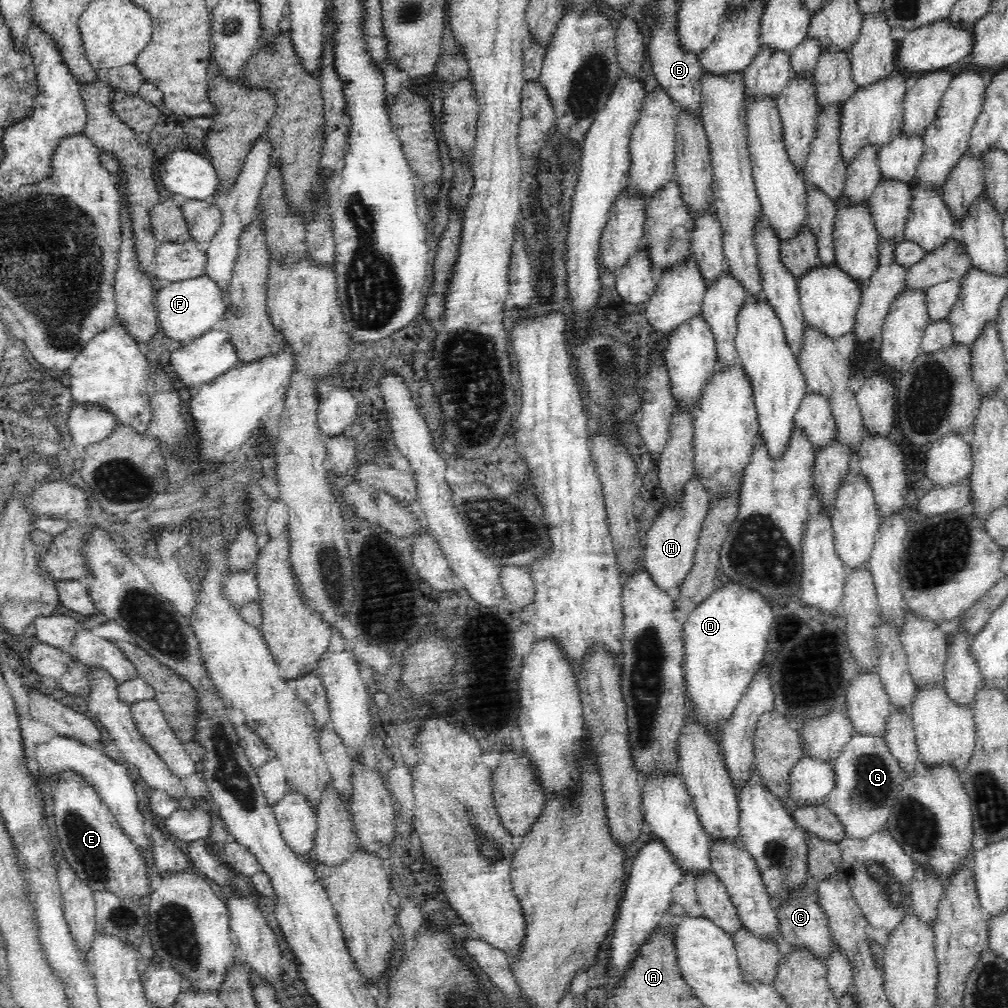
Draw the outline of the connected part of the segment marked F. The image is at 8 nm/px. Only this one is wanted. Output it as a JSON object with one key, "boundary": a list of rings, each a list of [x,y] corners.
{"boundary":[[[208,273],[188,280],[170,282],[155,292],[158,307],[157,323],[160,324],[168,338],[182,344],[192,341],[195,336],[212,330],[228,310],[227,295],[229,291],[222,287]]]}

